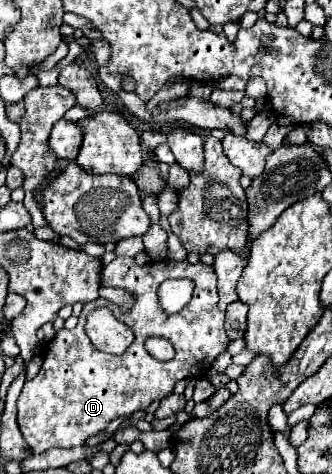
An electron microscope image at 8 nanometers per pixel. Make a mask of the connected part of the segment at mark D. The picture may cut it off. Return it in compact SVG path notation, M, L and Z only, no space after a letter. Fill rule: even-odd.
M118 256L116 260L112 260L110 264L106 264L102 268L100 284L102 286L130 284L130 290L132 292L138 292L138 304L128 314L122 314L114 302L108 302L108 300L88 302L88 304L84 304L84 310L80 314L78 326L74 330L66 330L66 328L58 330L56 336L48 342L46 352L44 352L44 364L42 364L40 374L34 378L34 384L24 384L22 394L18 398L18 426L20 426L20 432L22 432L28 448L32 450L32 454L42 454L42 452L46 452L48 448L54 448L54 446L58 446L58 448L84 446L90 436L102 434L112 420L130 416L136 410L146 410L152 400L160 400L160 398L168 396L174 390L174 384L178 380L182 380L186 376L196 376L196 378L206 376L208 370L210 370L210 366L212 366L212 362L214 362L214 358L226 350L228 336L226 336L226 330L224 330L224 312L218 310L218 290L216 290L216 274L214 274L214 268L204 266L202 262L200 264L190 264L186 260L184 262L160 260L160 262L148 262L146 266L138 266L134 262L134 258ZM166 278L190 278L196 284L194 296L192 296L190 304L182 312L178 312L174 316L164 314L164 310L158 306L158 298L156 298L156 288ZM96 306L110 308L112 314L118 320L126 322L132 328L132 332L134 332L136 338L134 338L134 342L130 344L130 348L124 354L112 356L112 354L100 352L98 348L94 348L94 344L86 336L86 330L84 330L86 316ZM152 336L170 340L174 344L176 356L172 360L168 360L168 362L160 362L160 360L152 358L148 354L148 350L144 348L146 338L152 338Z

